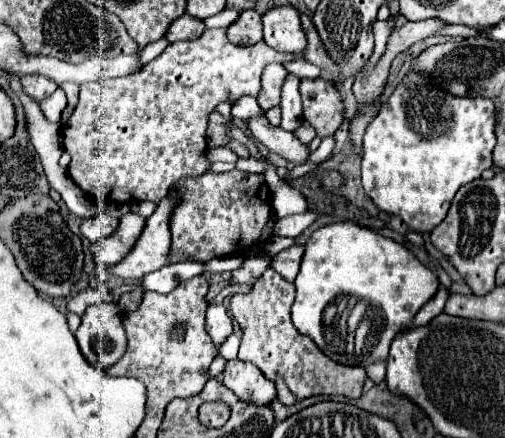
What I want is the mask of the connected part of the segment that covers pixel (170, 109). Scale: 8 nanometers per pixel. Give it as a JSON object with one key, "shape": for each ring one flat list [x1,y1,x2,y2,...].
{"shape":[[218,28,218,30,204,30,204,34,200,38,194,40,186,40,186,42,178,42,178,44,170,44,156,60,152,60,150,64,146,64,140,72,128,74,128,76,120,76,120,78,110,78,110,80,98,80,98,82,86,82,80,86,80,102,72,114,72,118,64,124,66,128,62,128,62,136,64,136,64,148,70,152,72,162,68,166,68,174,74,180,74,184,78,184,86,194,94,196,98,200,98,196,108,196,114,202,138,202,138,200,154,200,160,202,166,194,168,188,172,184,176,184,182,178,196,178,200,174,204,174,210,166,210,162,206,160,206,124,208,124,208,114,222,102,230,102,233,104,242,96,254,96,258,98,260,88,262,88,262,72,268,64,284,64,284,62,294,62,294,60,304,60,304,54,290,54,290,52,274,52,264,40,252,46,236,46,232,42,228,42,226,38,226,30]]}

